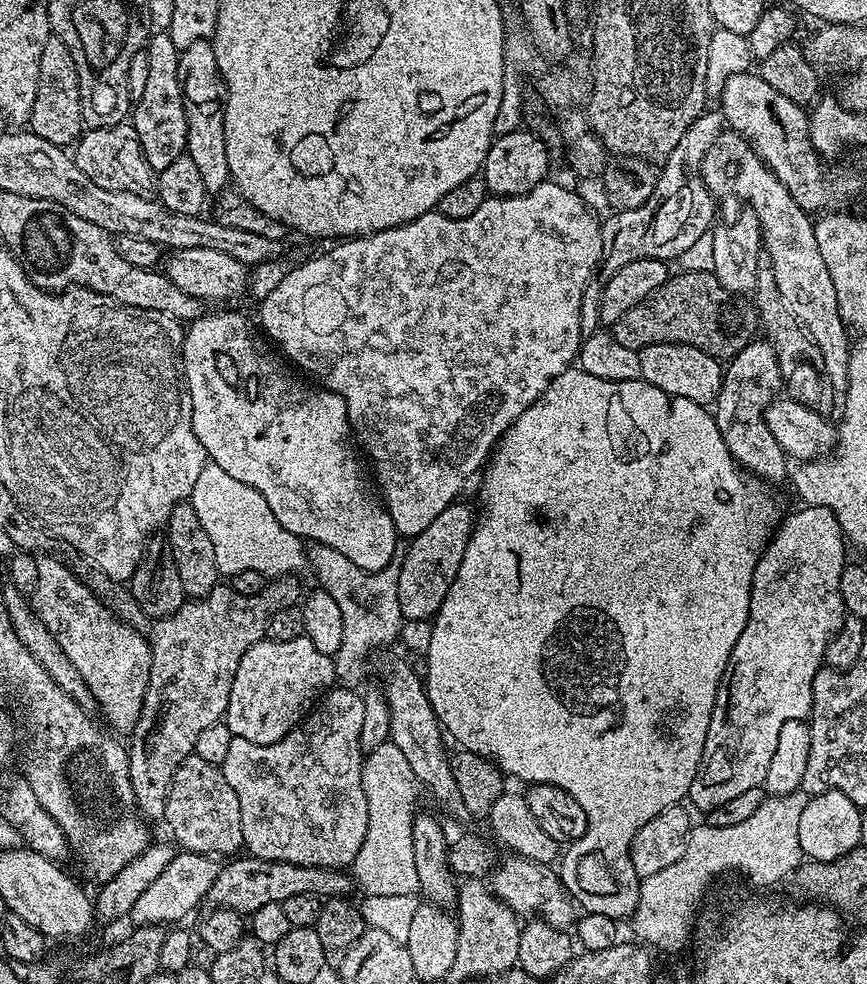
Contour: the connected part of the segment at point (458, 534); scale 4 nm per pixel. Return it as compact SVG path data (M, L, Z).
M454 502L422 530L422 534L411 537L408 553L403 553L398 574L398 606L402 610L405 621L431 621L436 611L442 606L454 578L458 574L458 566L462 566L462 558L466 554L466 546L472 537L474 512L468 504Z

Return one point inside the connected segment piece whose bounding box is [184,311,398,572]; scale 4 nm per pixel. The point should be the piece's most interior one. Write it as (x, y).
(293, 444)

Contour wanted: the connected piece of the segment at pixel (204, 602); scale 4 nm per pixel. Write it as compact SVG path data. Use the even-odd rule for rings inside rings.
M273 579L271 582L265 583L261 592L249 596L238 594L231 586L217 586L214 590L210 590L210 594L185 599L178 611L169 616L159 617L151 625L150 682L146 686L145 709L140 713L140 722L134 732L136 741L130 744L128 761L132 799L135 807L145 817L163 817L164 803L168 797L168 788L172 784L172 776L180 769L180 764L184 759L193 755L193 742L198 738L200 729L214 726L223 721L224 714L228 710L230 686L234 686L234 674L238 674L238 662L242 662L242 654L246 654L246 650L257 644L259 640L265 639L270 618L274 614L278 614L278 610L297 607L302 591L300 592L299 586L292 580L295 579ZM172 735L188 736L188 740L180 740L176 744Z

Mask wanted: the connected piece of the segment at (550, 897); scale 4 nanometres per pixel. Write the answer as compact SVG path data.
M512 854L507 858L509 860L501 868L496 866L491 869L490 887L493 894L506 906L510 906L510 910L515 912L517 917L539 918L555 928L571 929L574 924L574 915L572 916L574 904L564 891L559 875L549 865L536 864L533 860L525 860L522 856Z

